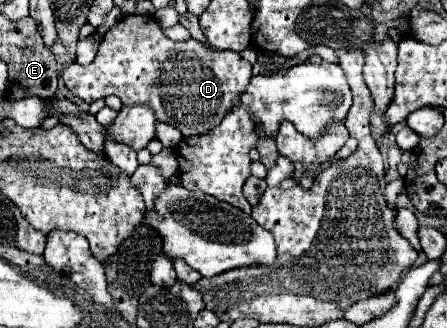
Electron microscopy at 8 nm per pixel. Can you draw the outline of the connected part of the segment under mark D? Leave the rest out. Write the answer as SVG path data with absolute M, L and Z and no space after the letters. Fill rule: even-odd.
M125 16L119 20L117 26L113 26L101 40L97 58L89 66L81 64L69 64L61 76L65 76L65 86L67 90L73 92L73 96L85 100L85 102L95 102L103 100L107 96L117 96L125 106L135 106L135 104L145 104L155 112L155 118L159 122L171 124L181 134L185 136L197 136L197 134L207 134L211 132L227 114L227 110L237 104L239 94L247 88L251 80L251 64L243 60L237 52L229 50L215 50L211 46L205 46L193 38L185 42L173 42L169 40L161 26L147 16Z

